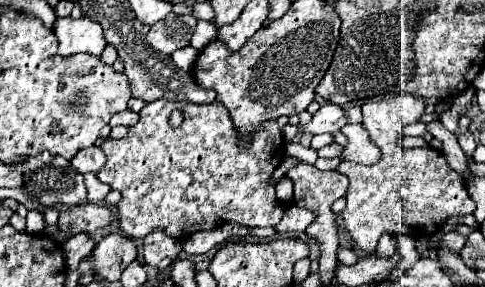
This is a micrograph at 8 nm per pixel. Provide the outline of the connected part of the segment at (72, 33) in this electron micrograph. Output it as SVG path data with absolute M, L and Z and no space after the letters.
M58 18L54 24L54 34L60 42L60 56L72 56L78 52L100 56L106 48L102 28L98 26L98 22L92 22L88 18Z

